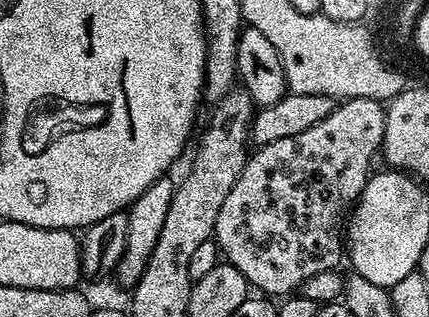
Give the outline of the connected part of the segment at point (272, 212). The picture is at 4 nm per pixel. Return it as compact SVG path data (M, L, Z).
M347 98L334 108L326 118L319 120L319 124L315 124L315 128L307 128L307 132L299 132L299 136L287 136L283 140L275 140L266 146L257 146L250 153L243 172L239 172L239 180L235 180L235 188L231 188L231 192L227 192L227 200L223 200L223 208L219 208L221 218L215 220L215 228L213 229L213 238L223 255L224 261L228 265L239 268L239 272L243 272L243 276L249 281L250 287L257 289L258 286L261 289L258 291L265 296L274 296L273 294L289 296L300 291L301 285L307 280L311 280L311 276L317 275L318 272L338 269L339 263L337 261L340 258L342 261L343 258L343 231L346 229L347 219L357 197L369 183L371 171L374 169L374 167L372 168L373 157L376 156L377 158L382 149L385 111L386 107L378 99Z

